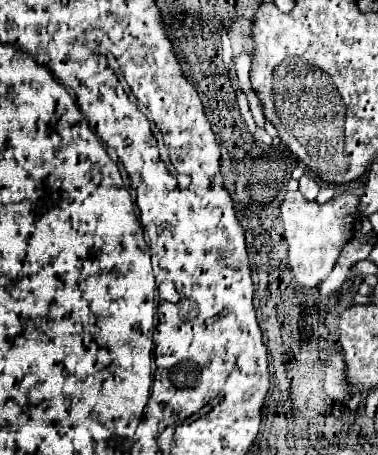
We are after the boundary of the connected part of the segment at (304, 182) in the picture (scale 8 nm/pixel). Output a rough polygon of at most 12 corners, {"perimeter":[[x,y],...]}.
{"perimeter":[[311,174],[299,180],[299,190],[307,200],[319,194],[319,182]]}

